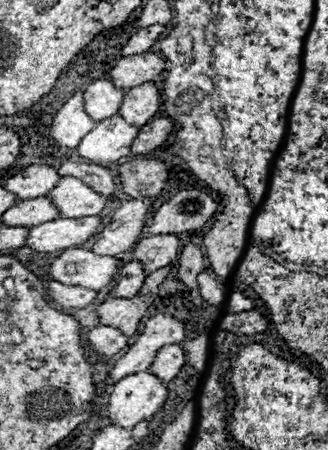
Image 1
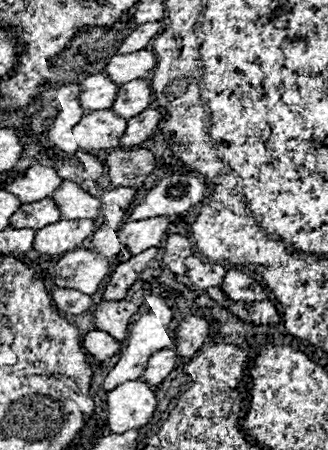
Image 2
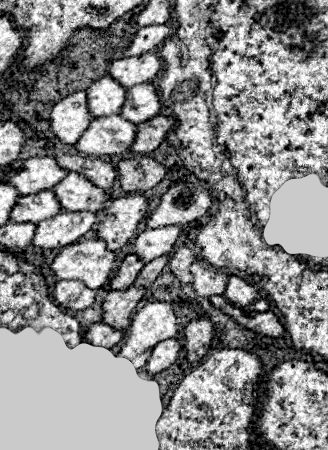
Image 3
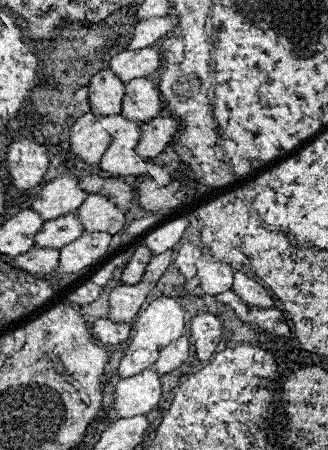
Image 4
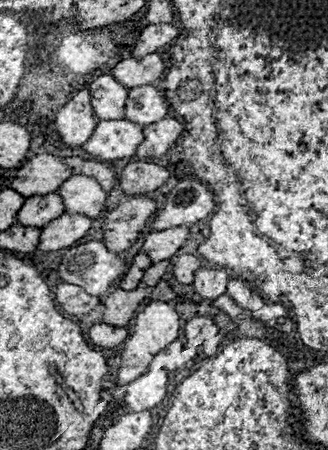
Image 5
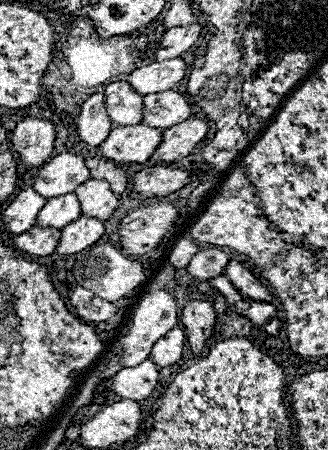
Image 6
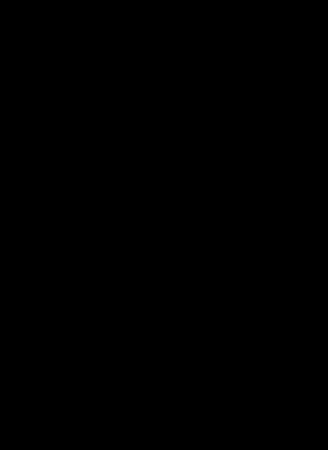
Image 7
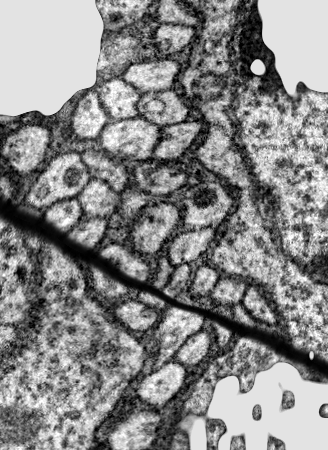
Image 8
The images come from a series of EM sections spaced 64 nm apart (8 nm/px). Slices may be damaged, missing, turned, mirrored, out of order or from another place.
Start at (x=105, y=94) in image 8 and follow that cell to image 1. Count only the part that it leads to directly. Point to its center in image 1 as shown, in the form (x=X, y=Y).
(x=101, y=97)

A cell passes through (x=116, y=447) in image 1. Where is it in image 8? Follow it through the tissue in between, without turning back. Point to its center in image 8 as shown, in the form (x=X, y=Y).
(x=138, y=433)

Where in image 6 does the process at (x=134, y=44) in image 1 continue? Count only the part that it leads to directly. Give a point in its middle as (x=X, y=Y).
(x=179, y=39)

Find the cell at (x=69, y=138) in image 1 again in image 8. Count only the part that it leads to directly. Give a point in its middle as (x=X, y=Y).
(x=89, y=119)

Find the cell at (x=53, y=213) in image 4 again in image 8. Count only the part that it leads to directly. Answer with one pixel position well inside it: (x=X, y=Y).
(x=65, y=177)

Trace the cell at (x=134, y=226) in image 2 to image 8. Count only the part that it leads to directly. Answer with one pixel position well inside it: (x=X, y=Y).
(x=189, y=247)

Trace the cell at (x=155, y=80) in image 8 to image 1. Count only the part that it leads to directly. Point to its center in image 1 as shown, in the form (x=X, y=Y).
(x=146, y=67)

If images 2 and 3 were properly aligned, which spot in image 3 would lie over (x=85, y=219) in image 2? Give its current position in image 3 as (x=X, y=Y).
(x=84, y=212)

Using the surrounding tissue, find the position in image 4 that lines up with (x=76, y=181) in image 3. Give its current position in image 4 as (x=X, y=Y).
(x=93, y=204)

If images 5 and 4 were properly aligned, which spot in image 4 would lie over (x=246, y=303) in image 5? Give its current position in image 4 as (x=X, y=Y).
(x=254, y=295)

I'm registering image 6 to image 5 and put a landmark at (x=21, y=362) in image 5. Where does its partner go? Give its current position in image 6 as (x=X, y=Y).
(x=35, y=374)

